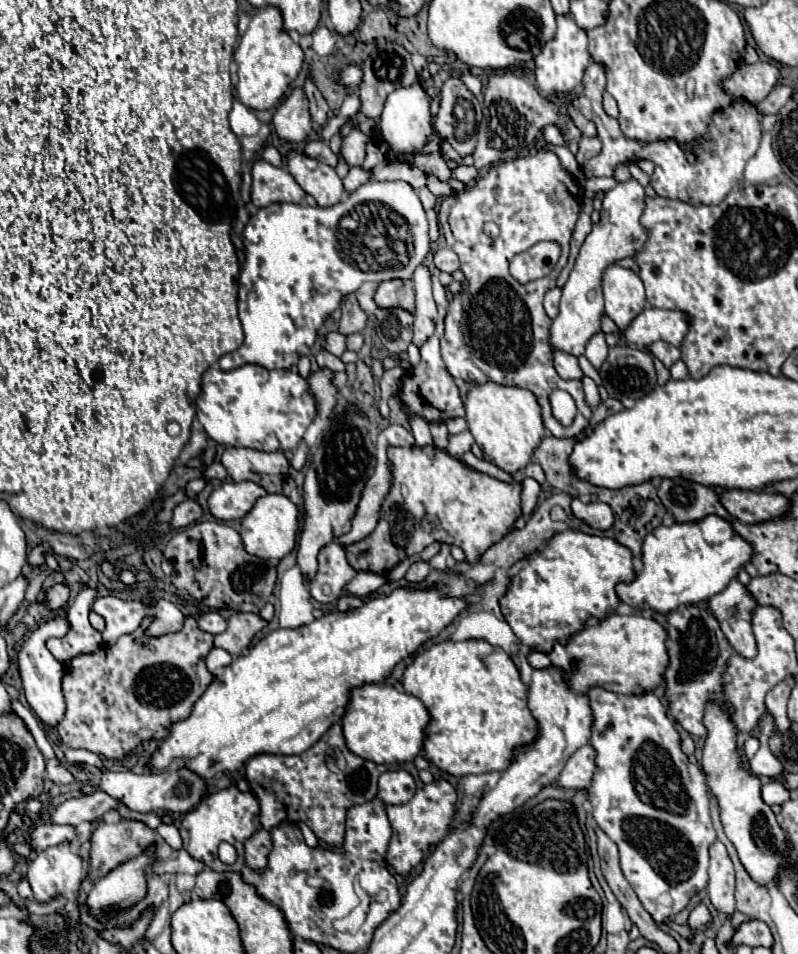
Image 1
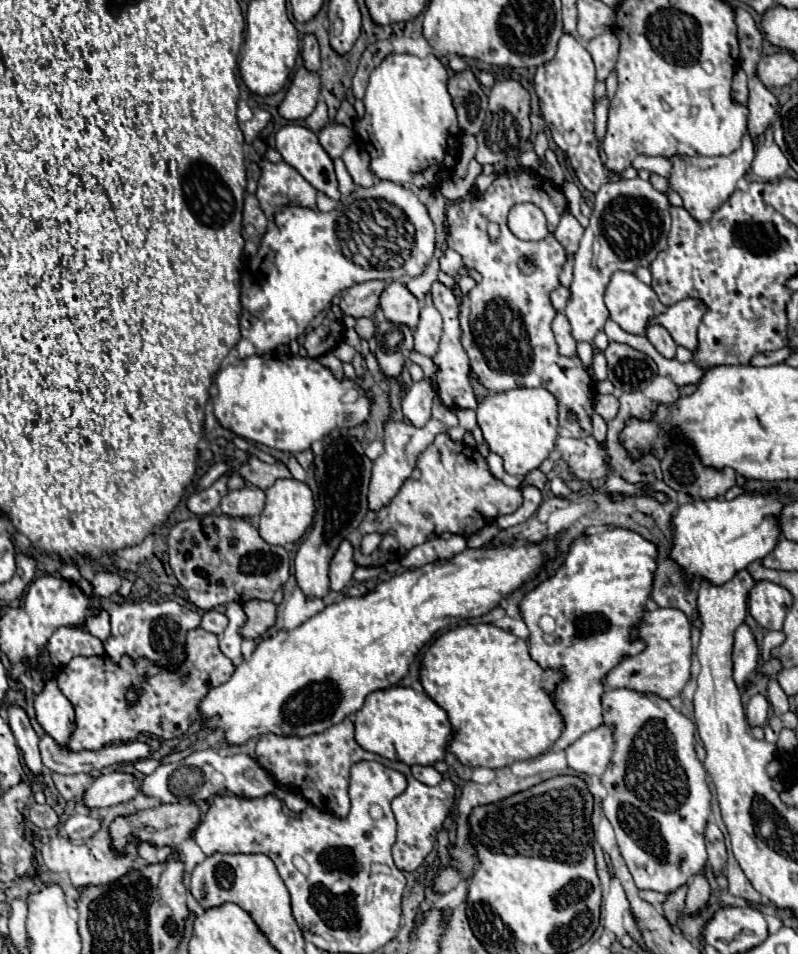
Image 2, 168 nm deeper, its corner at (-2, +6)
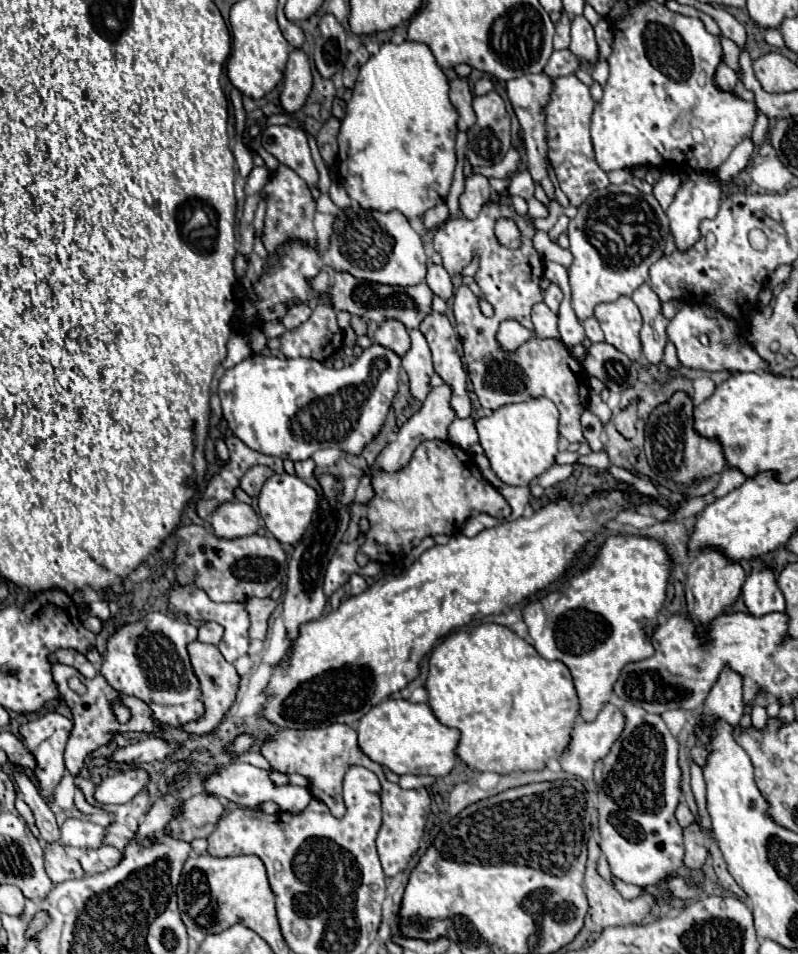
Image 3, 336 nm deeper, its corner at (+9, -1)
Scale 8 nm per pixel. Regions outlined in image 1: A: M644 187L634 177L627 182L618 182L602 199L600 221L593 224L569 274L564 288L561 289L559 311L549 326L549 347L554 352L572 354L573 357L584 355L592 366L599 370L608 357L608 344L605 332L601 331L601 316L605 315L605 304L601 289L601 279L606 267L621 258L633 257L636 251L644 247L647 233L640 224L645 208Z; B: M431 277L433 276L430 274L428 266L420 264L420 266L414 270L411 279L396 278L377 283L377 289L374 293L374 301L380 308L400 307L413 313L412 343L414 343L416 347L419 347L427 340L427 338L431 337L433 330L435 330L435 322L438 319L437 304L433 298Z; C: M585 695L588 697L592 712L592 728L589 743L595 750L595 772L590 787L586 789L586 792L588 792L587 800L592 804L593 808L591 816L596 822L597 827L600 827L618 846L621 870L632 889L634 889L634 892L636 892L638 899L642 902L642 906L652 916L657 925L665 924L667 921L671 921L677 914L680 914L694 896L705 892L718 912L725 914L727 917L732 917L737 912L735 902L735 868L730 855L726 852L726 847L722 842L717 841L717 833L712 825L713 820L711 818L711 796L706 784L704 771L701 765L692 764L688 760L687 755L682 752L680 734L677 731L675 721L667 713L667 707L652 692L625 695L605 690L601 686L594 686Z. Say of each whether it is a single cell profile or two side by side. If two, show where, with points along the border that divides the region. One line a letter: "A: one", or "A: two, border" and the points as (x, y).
A: two, border (600, 331), (594, 333), (589, 338), (584, 346), (584, 354)
B: two, border (411, 279), (414, 288), (413, 313)
C: two, border (716, 840), (708, 848), (708, 866), (706, 871), (708, 879), (705, 892)

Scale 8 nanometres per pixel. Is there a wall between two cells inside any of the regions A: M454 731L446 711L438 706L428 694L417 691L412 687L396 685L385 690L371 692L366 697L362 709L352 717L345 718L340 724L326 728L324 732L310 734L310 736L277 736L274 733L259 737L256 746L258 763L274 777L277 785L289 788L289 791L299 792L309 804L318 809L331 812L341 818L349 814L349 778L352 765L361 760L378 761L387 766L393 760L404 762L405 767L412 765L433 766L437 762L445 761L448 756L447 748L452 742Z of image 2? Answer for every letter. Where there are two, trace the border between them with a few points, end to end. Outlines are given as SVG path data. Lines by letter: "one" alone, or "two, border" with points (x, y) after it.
A: two, border (352, 717), (355, 741), (361, 747), (383, 756), (390, 763)

